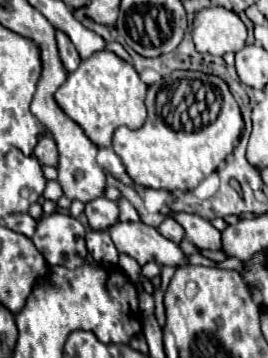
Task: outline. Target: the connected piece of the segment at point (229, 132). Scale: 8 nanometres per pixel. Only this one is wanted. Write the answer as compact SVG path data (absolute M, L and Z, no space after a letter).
M208 77L208 82L221 91L223 105L217 119L195 131L177 131L167 121L163 121L157 111L157 103L147 103L149 117L143 127L129 129L119 127L113 135L113 151L123 161L129 177L135 185L165 189L169 193L183 193L197 187L209 173L213 173L225 157L235 149L243 131L243 117L239 105L228 85L219 77Z

